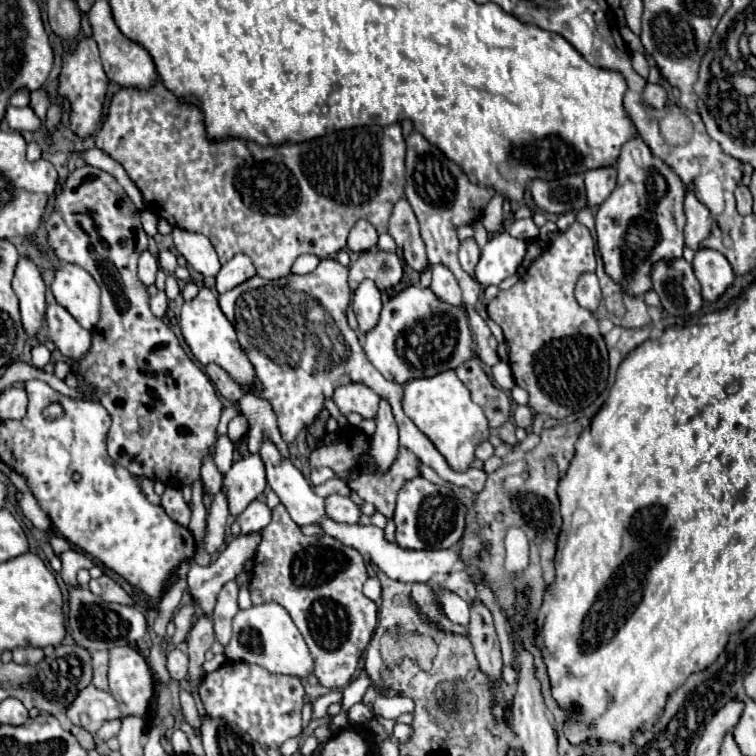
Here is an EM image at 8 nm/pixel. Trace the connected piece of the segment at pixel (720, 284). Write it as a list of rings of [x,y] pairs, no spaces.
[[[714,249],[698,251],[692,267],[702,285],[702,297],[706,301],[716,301],[720,295],[724,295],[736,277],[728,259]]]

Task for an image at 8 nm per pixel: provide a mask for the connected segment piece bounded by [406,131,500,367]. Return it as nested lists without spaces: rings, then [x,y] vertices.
[[[412,131],[406,137],[406,145],[408,145],[408,153],[406,153],[408,197],[406,199],[418,217],[420,233],[422,233],[422,239],[424,239],[426,251],[428,251],[428,259],[432,265],[438,265],[438,263],[446,265],[458,279],[460,289],[462,289],[463,306],[468,309],[468,317],[470,317],[470,331],[474,333],[474,339],[476,339],[476,353],[486,367],[492,367],[500,359],[498,359],[496,351],[492,351],[488,345],[490,329],[488,329],[486,321],[474,309],[480,299],[482,287],[458,263],[460,241],[458,241],[456,229],[460,225],[472,225],[474,221],[478,221],[480,213],[476,209],[484,209],[486,203],[496,195],[496,191],[470,183],[470,179],[464,175],[464,171],[454,161],[450,161],[436,145],[426,141],[424,135],[420,135],[418,131]]]

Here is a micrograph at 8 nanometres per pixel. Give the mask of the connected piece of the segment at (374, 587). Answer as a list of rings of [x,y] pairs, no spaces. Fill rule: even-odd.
[[[370,577],[366,583],[364,583],[364,595],[372,601],[378,601],[380,599],[380,581],[376,577]]]

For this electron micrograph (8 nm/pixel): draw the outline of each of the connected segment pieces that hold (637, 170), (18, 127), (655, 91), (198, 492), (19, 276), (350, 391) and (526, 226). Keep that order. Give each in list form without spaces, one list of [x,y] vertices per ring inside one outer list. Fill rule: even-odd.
[[[634,137],[622,145],[616,171],[616,189],[596,211],[598,251],[604,261],[604,271],[612,281],[630,297],[642,297],[652,291],[652,265],[656,265],[656,261],[674,261],[682,257],[686,225],[682,201],[686,189],[680,177],[652,155],[642,137]]]
[[[8,107],[6,123],[14,131],[38,131],[40,129],[40,121],[30,107],[20,107],[20,109]]]
[[[648,83],[646,89],[644,89],[644,101],[656,109],[662,109],[668,101],[668,91],[658,83],[658,85],[652,85]]]
[[[196,483],[194,491],[192,491],[192,521],[188,525],[188,529],[192,531],[192,535],[196,537],[198,543],[204,541],[206,537],[206,507],[202,503],[202,487],[200,483]]]
[[[20,259],[16,267],[16,275],[12,281],[12,287],[20,301],[20,315],[22,325],[30,339],[36,337],[36,333],[44,325],[44,313],[46,313],[46,299],[44,299],[44,281],[40,277],[38,267],[30,259]]]
[[[348,383],[348,385],[336,389],[334,401],[344,415],[348,415],[350,411],[356,411],[364,419],[374,419],[378,413],[380,397],[372,389],[360,385],[360,383]]]
[[[528,217],[528,219],[518,219],[514,221],[510,227],[508,227],[508,233],[512,237],[518,237],[518,239],[536,239],[538,237],[538,227],[534,225],[534,221]]]

